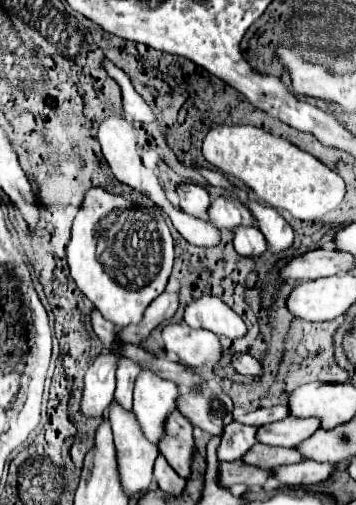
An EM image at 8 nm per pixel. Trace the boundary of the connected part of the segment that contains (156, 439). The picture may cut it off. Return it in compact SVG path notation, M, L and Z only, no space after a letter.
M143 370L135 382L133 392L133 414L141 426L145 438L159 446L165 438L165 422L177 408L179 390L173 382L155 378L149 370Z

